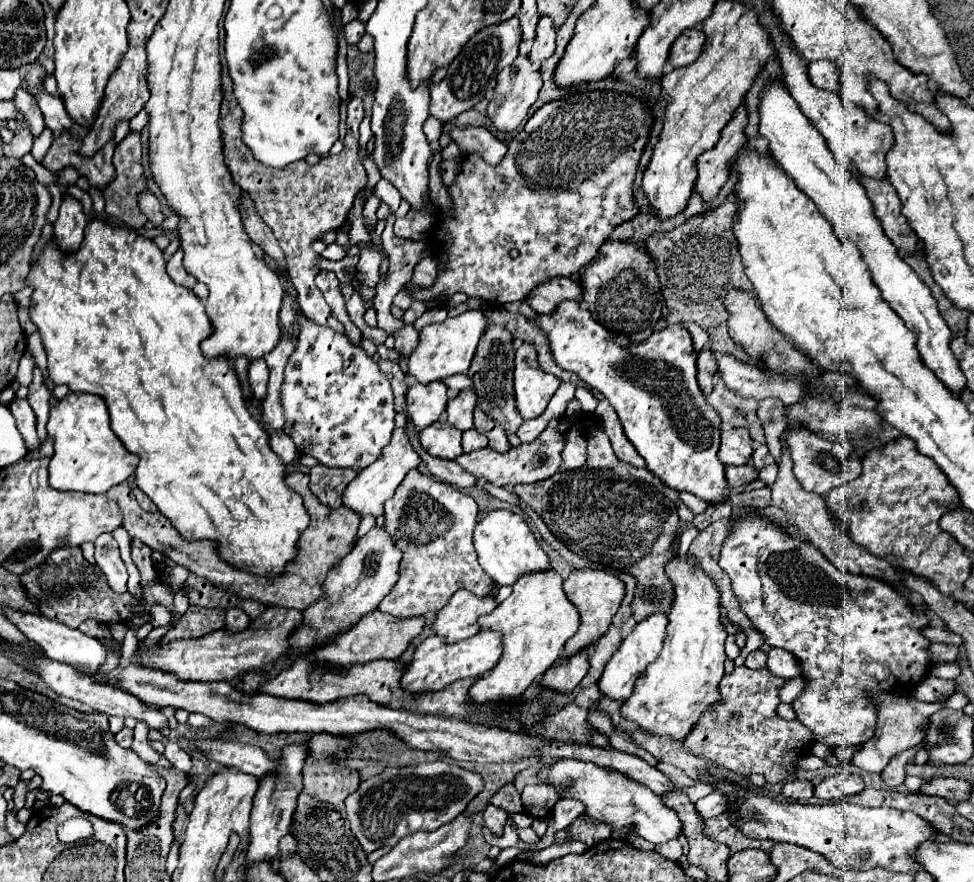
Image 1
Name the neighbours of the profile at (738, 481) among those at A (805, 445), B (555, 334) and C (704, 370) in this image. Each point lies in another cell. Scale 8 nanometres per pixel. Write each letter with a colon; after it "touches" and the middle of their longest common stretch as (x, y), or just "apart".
A: apart
B: touches (727, 481)
C: apart

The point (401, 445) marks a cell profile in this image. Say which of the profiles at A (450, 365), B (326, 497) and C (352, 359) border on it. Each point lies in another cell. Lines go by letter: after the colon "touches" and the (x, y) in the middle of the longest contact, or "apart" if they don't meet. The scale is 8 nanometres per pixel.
A: apart
B: touches (346, 488)
C: touches (382, 450)

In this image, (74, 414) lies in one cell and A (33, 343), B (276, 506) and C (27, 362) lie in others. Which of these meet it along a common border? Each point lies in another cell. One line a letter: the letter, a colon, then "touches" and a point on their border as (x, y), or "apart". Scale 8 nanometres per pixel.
A: apart
B: touches (110, 426)
C: apart

